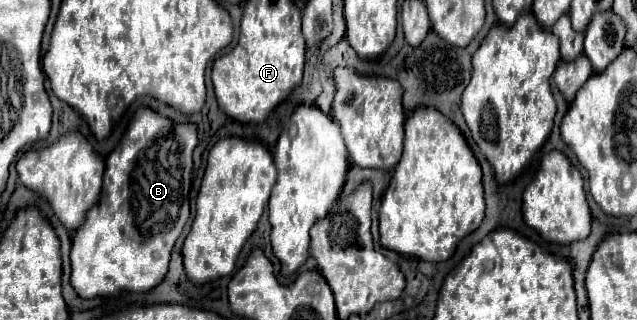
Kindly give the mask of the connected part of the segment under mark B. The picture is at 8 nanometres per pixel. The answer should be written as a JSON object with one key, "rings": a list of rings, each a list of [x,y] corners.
{"rings":[[[150,106],[134,114],[122,140],[106,158],[98,202],[72,234],[72,286],[78,296],[110,296],[122,290],[148,292],[162,282],[172,246],[190,216],[188,194],[196,144],[196,124],[176,124]]]}

